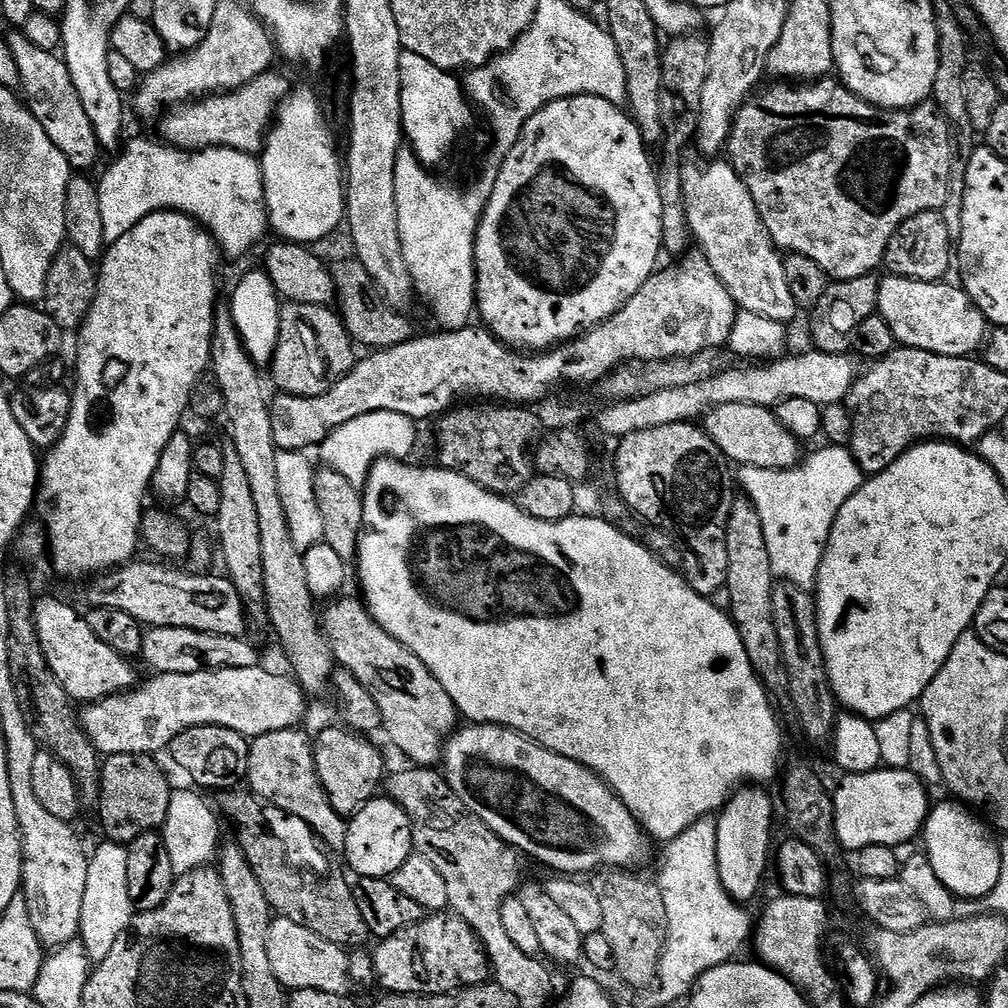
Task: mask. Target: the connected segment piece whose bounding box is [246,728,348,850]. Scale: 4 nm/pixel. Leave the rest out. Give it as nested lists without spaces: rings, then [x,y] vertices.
[[[300,728],[274,730],[255,737],[248,750],[246,784],[266,802],[302,818],[302,822],[312,827],[329,849],[340,850],[347,840],[348,820],[330,806],[326,790],[322,790],[314,760],[315,749],[313,737]]]

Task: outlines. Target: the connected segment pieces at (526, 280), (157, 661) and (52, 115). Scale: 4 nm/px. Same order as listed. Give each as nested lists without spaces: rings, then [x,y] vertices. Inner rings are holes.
[[[571,96],[570,98],[555,100],[542,110],[538,110],[538,114],[534,114],[524,123],[524,129],[518,142],[514,142],[510,154],[506,154],[499,161],[500,164],[498,164],[498,171],[494,180],[494,190],[488,195],[484,205],[484,214],[480,217],[480,225],[476,231],[476,311],[479,319],[484,319],[481,320],[483,327],[493,332],[503,344],[509,344],[514,349],[527,350],[529,353],[535,354],[549,348],[555,348],[557,344],[565,344],[568,340],[574,340],[577,336],[587,332],[589,328],[598,327],[602,321],[614,315],[622,305],[630,302],[630,298],[634,298],[634,294],[638,294],[638,290],[642,290],[642,282],[646,282],[651,278],[652,273],[657,271],[658,265],[661,263],[661,261],[659,262],[660,256],[662,257],[662,198],[658,198],[657,169],[654,167],[654,160],[652,164],[651,158],[648,157],[647,151],[649,152],[649,149],[646,147],[642,134],[633,122],[631,115],[621,105],[606,102],[606,98]]]
[[[149,627],[144,633],[140,656],[159,674],[194,674],[214,668],[254,668],[261,663],[256,648],[245,637],[223,637],[198,630]]]
[[[12,30],[7,33],[10,54],[14,54],[14,62],[18,62],[20,75],[19,91],[28,108],[38,118],[42,130],[46,130],[46,138],[66,154],[66,162],[80,174],[91,173],[91,168],[102,157],[102,149],[98,142],[98,134],[94,134],[94,126],[90,126],[90,118],[86,118],[86,106],[82,106],[82,98],[78,98],[78,90],[74,90],[74,78],[70,78],[70,70],[56,52],[42,50],[42,46],[34,46],[23,31]]]

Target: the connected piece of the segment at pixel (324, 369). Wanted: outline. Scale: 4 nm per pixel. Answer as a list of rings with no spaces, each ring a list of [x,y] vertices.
[[[285,303],[280,310],[276,355],[270,365],[272,380],[281,393],[290,396],[326,394],[352,369],[352,348],[354,341],[345,330],[344,321],[331,307]]]

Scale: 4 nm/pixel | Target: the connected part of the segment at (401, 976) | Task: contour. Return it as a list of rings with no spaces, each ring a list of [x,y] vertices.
[[[451,910],[425,915],[424,919],[409,928],[403,928],[393,936],[383,937],[374,948],[374,970],[376,982],[385,993],[391,994],[438,994],[439,992],[456,992],[459,988],[469,988],[483,984],[489,979],[490,965],[484,945],[474,934],[474,930],[460,916]]]

